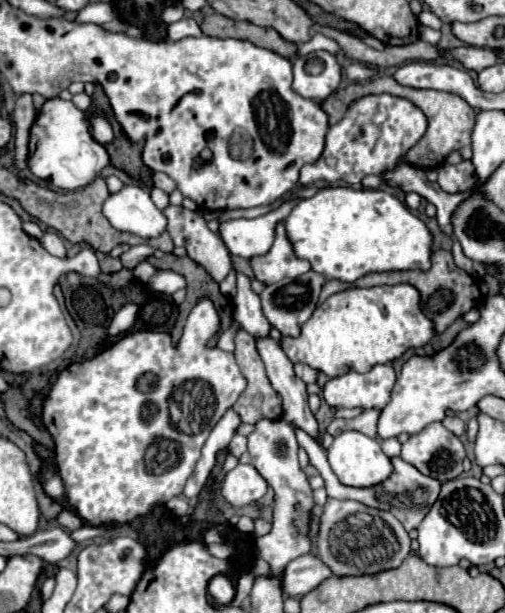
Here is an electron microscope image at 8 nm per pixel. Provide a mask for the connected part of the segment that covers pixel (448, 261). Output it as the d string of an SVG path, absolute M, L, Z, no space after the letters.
M436 249L432 251L432 267L428 271L388 271L388 273L370 273L366 277L362 277L360 281L354 281L354 287L374 287L374 285L396 285L396 283L410 283L414 285L420 295L422 295L422 309L424 313L434 321L436 331L444 333L460 315L464 315L464 311L470 311L474 307L480 305L482 301L482 291L480 291L480 283L474 277L468 275L466 271L458 269L456 263L452 261L450 251L444 249Z

